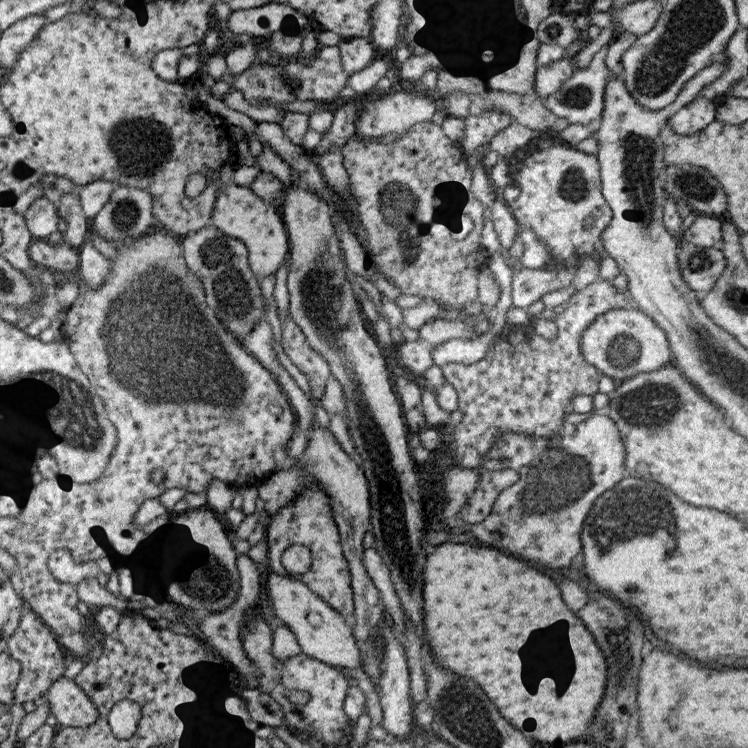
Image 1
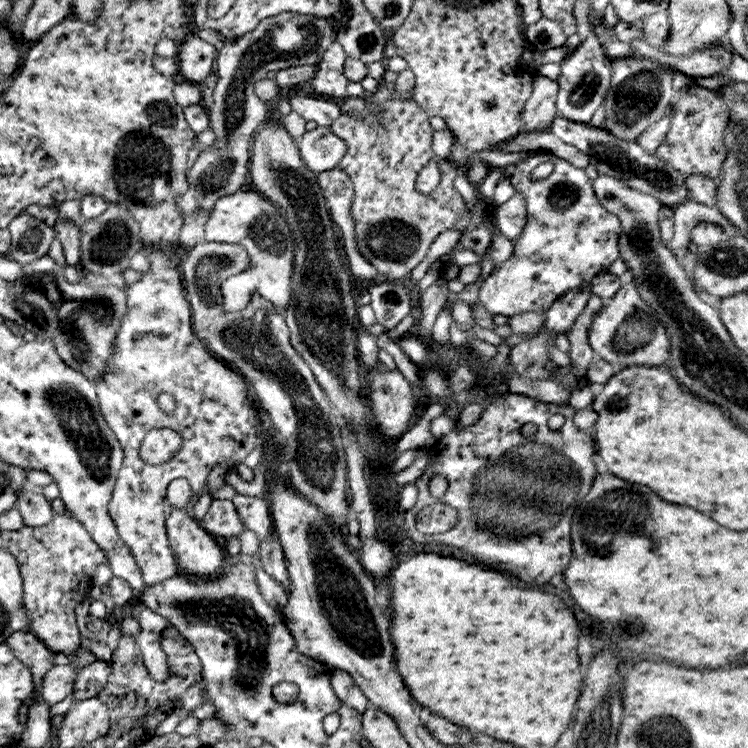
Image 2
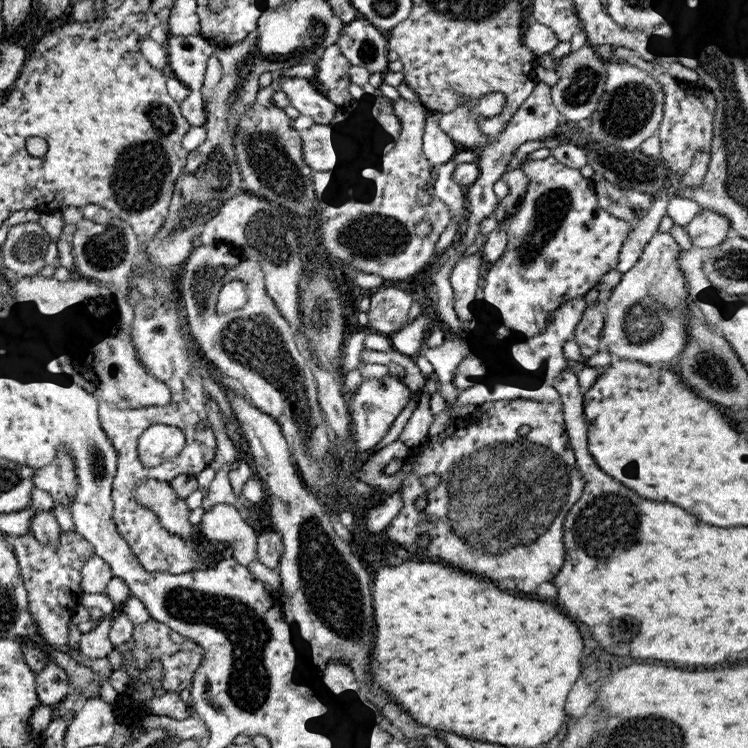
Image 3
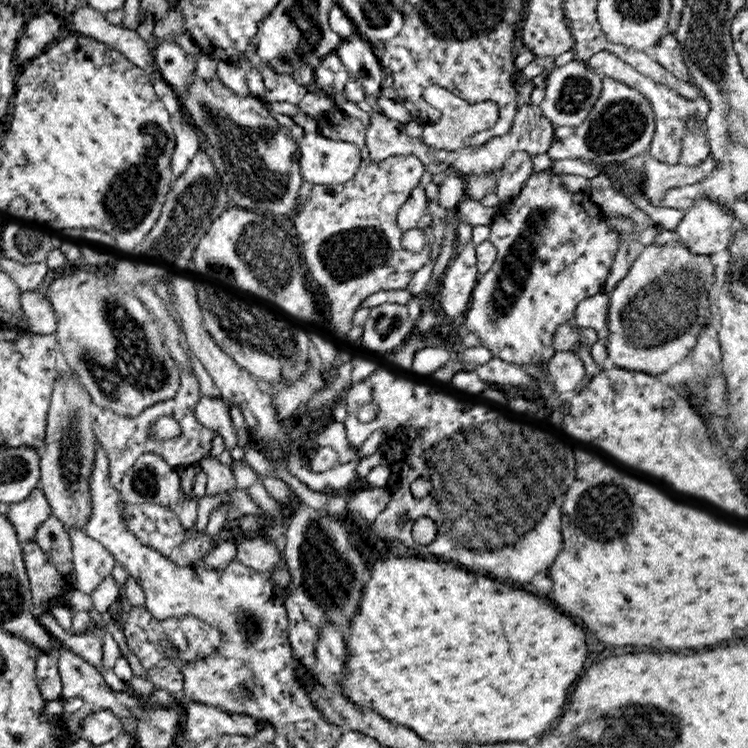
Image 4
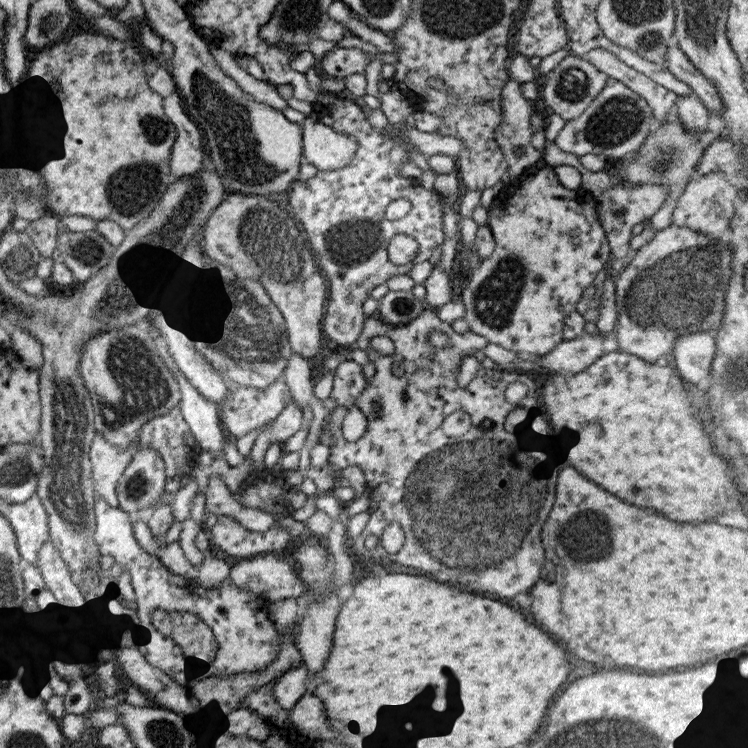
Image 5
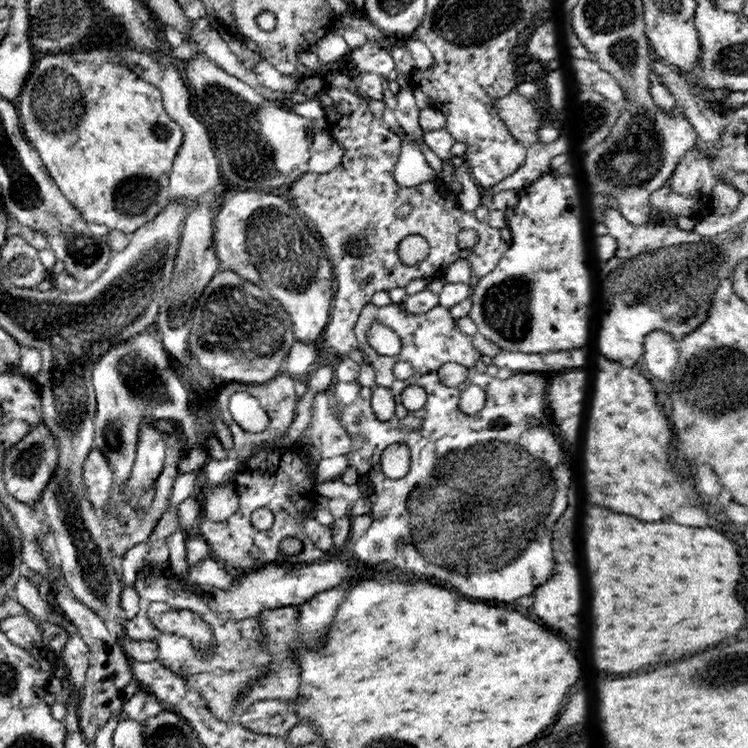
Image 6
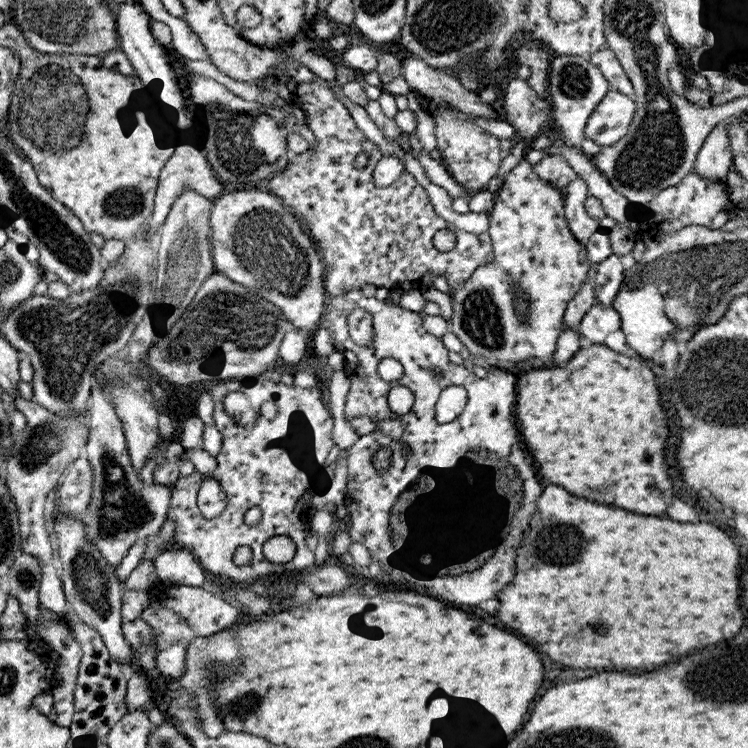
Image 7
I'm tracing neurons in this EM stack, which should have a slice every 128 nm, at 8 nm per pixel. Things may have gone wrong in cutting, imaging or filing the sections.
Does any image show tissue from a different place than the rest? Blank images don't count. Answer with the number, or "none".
none

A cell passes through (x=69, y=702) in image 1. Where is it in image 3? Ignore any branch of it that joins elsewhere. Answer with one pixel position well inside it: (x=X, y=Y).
(x=93, y=725)

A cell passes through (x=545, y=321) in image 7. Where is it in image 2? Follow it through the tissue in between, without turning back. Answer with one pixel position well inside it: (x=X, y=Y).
(x=569, y=239)

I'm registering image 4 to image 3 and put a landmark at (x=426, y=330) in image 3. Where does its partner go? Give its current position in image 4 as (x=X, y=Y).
(x=419, y=347)

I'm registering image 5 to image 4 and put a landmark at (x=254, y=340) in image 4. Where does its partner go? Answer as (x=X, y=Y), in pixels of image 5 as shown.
(x=247, y=357)

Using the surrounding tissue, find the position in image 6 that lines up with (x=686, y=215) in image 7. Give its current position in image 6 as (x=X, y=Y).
(x=664, y=216)

